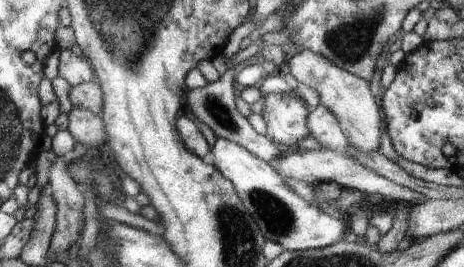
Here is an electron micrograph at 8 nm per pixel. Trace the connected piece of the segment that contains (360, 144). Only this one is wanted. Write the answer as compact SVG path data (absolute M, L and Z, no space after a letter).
M303 49L287 59L289 71L298 83L303 83L317 90L319 101L327 107L339 121L339 127L349 139L351 147L359 153L377 153L381 147L381 109L373 97L367 80L354 76L351 72L331 63L323 55Z

